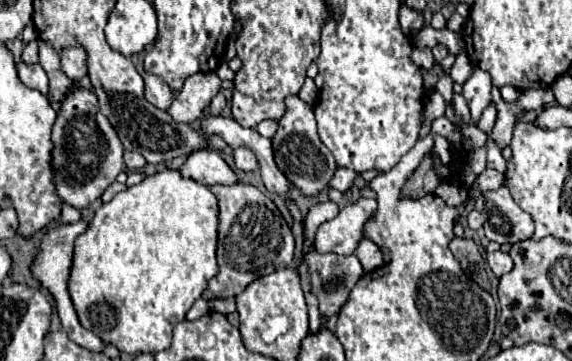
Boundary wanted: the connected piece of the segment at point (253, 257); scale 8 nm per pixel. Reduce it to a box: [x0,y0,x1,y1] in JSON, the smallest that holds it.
[205,183,293,299]

